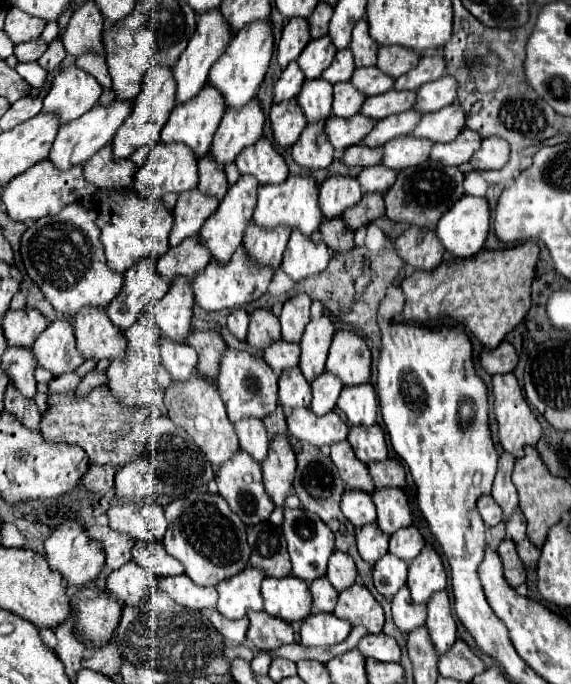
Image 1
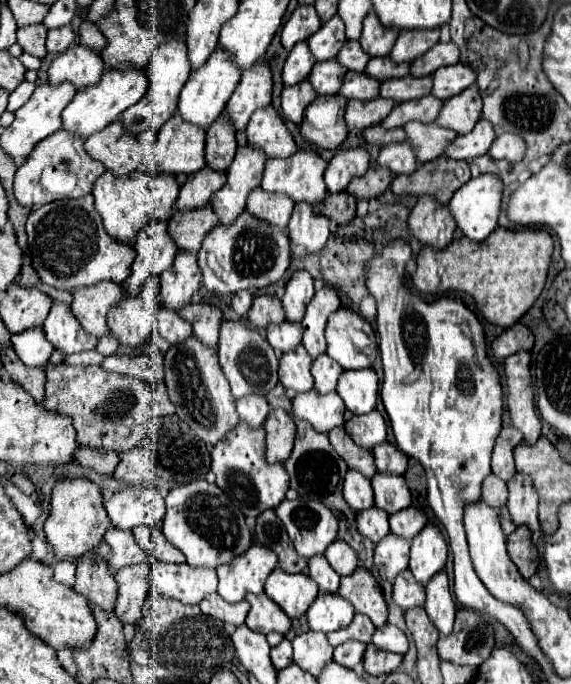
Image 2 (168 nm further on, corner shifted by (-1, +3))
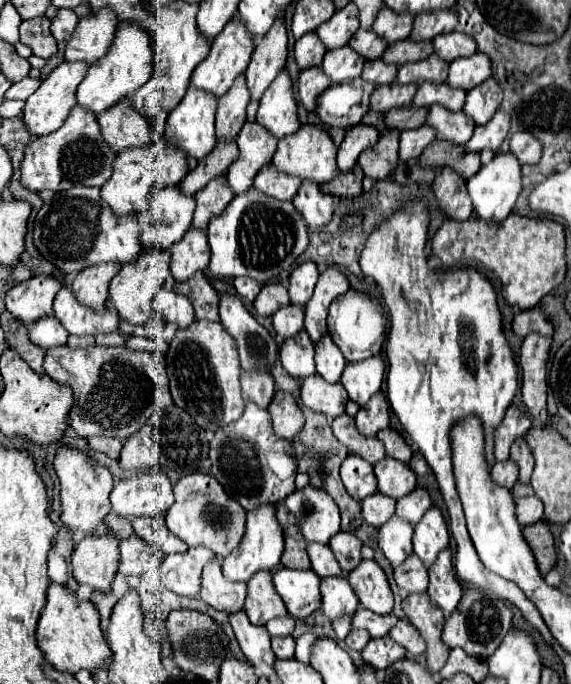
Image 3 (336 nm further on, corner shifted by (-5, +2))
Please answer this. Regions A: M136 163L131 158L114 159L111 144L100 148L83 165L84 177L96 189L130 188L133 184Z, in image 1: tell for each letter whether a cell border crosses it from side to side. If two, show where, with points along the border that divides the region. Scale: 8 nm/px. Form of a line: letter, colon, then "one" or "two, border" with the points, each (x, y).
A: one

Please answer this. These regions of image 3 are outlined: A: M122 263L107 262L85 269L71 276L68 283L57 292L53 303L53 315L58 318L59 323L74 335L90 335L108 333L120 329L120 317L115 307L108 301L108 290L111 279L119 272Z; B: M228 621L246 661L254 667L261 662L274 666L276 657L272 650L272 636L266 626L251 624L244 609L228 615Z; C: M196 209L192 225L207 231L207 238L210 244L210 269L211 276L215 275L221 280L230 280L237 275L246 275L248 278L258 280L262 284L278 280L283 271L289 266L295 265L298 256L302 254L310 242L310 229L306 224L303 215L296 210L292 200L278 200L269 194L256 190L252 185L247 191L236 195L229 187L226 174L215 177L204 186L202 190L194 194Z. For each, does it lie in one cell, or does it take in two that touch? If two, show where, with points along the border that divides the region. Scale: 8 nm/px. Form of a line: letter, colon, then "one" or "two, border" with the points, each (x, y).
A: two, border (68, 283), (77, 299), (95, 310), (101, 310), (108, 301)
B: one
C: two, border (236, 195), (218, 214), (208, 221), (206, 229)

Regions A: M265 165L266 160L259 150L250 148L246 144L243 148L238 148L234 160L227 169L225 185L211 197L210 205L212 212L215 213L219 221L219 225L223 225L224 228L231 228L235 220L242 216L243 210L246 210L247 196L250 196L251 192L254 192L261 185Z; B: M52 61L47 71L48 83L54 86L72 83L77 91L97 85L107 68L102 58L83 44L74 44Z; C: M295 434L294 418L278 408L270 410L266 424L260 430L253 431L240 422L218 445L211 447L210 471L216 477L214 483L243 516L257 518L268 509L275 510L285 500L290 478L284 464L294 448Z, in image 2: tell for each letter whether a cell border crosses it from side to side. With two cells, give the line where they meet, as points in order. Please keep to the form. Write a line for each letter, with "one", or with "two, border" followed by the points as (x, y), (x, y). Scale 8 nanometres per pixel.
A: one
B: one
C: two, border (263, 427), (265, 432), (265, 460), (269, 464), (283, 464)

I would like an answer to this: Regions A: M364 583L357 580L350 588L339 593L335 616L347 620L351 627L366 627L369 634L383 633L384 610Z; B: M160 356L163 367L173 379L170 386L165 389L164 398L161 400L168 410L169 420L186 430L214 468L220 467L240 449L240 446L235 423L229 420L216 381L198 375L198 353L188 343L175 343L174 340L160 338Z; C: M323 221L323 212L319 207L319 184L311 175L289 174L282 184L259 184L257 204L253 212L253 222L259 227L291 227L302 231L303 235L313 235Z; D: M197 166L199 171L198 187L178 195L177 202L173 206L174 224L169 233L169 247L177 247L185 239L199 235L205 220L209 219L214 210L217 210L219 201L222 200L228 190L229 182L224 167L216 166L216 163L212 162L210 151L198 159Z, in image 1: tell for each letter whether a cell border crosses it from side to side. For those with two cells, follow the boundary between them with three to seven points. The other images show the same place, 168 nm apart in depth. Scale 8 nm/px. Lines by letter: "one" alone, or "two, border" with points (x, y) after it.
A: one
B: two, border (196, 373), (184, 380), (173, 380)
C: one
D: two, border (197, 188), (204, 194), (212, 195), (218, 201)

